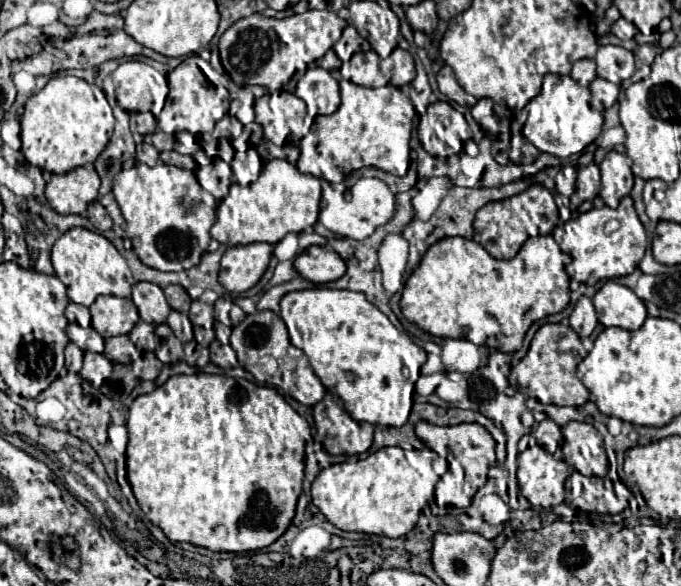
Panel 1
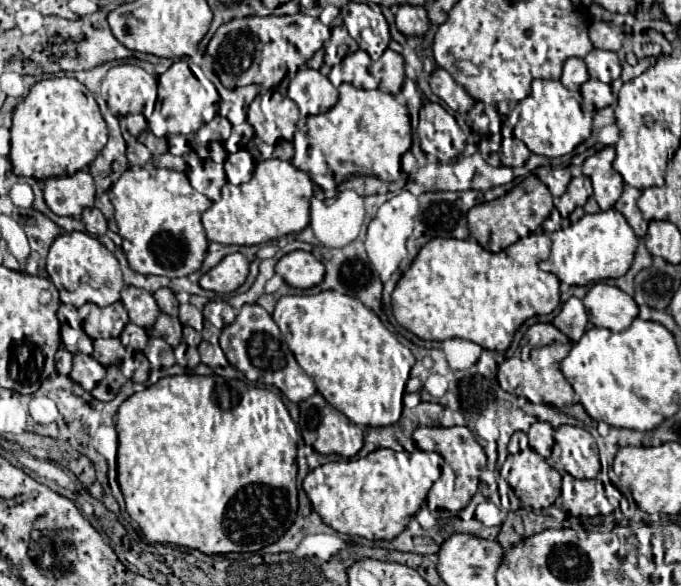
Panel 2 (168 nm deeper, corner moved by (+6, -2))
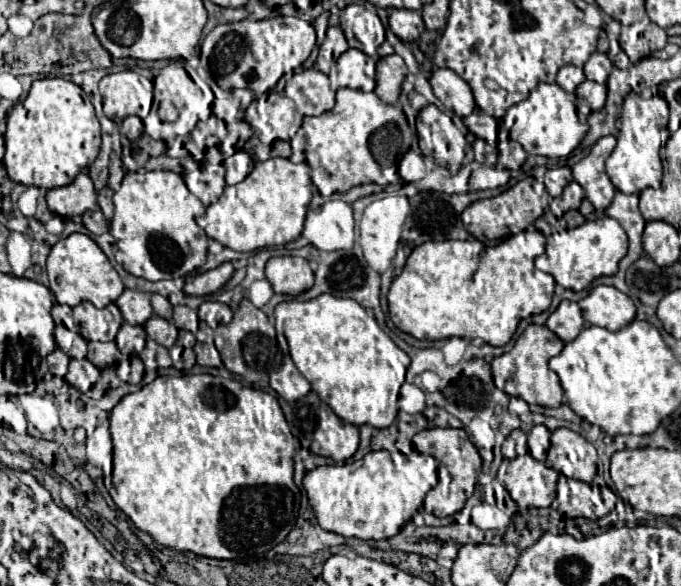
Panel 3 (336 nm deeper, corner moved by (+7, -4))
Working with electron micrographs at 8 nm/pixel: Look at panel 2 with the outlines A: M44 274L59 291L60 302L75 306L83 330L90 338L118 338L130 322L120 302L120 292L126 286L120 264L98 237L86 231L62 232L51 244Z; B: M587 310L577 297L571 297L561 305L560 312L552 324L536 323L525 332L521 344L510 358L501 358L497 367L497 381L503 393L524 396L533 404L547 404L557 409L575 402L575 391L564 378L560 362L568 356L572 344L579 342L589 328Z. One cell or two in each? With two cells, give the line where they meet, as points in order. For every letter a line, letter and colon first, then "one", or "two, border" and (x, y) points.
A: two, border (119, 301), (103, 306), (86, 301), (76, 308)
B: two, border (552, 322), (562, 333), (572, 343)

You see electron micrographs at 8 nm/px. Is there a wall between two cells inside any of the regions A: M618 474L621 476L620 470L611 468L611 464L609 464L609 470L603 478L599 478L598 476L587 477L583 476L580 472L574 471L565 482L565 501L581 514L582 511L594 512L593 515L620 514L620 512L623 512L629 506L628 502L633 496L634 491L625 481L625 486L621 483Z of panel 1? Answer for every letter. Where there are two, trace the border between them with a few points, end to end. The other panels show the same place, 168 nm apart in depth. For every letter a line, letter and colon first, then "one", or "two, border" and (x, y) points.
A: one

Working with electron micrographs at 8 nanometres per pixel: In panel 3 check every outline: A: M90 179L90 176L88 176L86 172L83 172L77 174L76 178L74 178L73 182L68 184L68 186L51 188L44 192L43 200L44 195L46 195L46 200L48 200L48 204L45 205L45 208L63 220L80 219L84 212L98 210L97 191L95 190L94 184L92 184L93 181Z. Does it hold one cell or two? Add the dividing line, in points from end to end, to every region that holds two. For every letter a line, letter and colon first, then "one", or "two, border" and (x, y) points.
A: one

